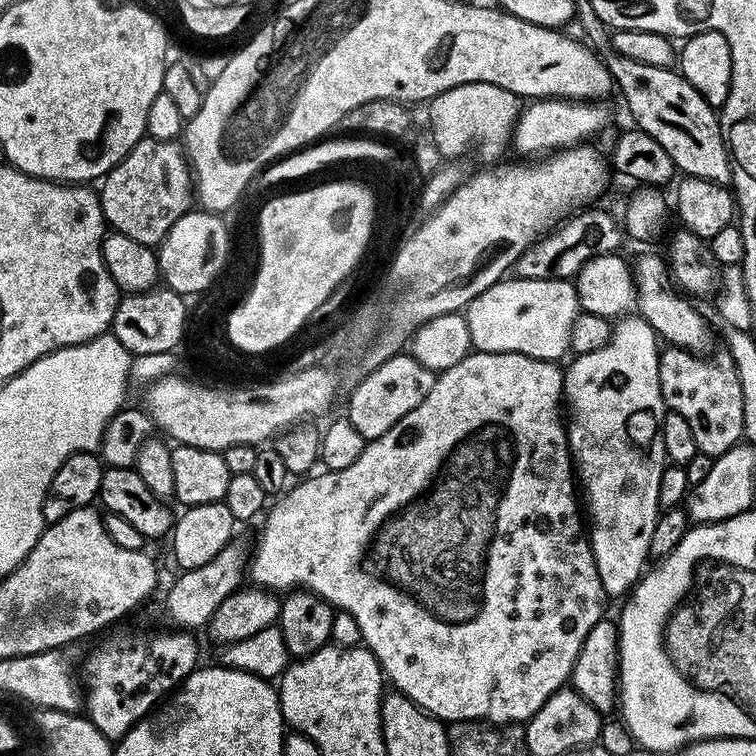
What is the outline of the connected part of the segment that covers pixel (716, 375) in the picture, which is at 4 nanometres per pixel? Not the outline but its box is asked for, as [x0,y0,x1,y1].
[658,346,744,458]

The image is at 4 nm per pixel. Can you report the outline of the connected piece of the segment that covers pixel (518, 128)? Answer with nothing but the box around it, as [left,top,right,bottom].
[511,100,608,154]

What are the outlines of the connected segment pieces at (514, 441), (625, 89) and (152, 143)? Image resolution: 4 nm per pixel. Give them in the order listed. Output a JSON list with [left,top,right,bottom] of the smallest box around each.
[[250,350,606,725],[602,48,732,185],[98,136,194,247]]

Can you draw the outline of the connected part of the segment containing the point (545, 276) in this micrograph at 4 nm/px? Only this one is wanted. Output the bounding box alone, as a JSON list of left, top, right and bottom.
[514,210,622,280]

